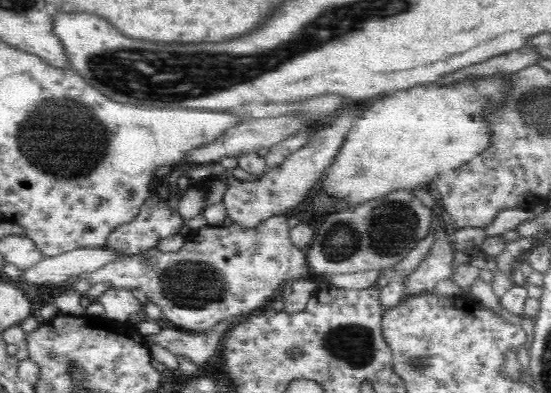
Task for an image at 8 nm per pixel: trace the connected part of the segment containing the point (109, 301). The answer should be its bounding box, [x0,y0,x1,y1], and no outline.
[92,288,143,323]

